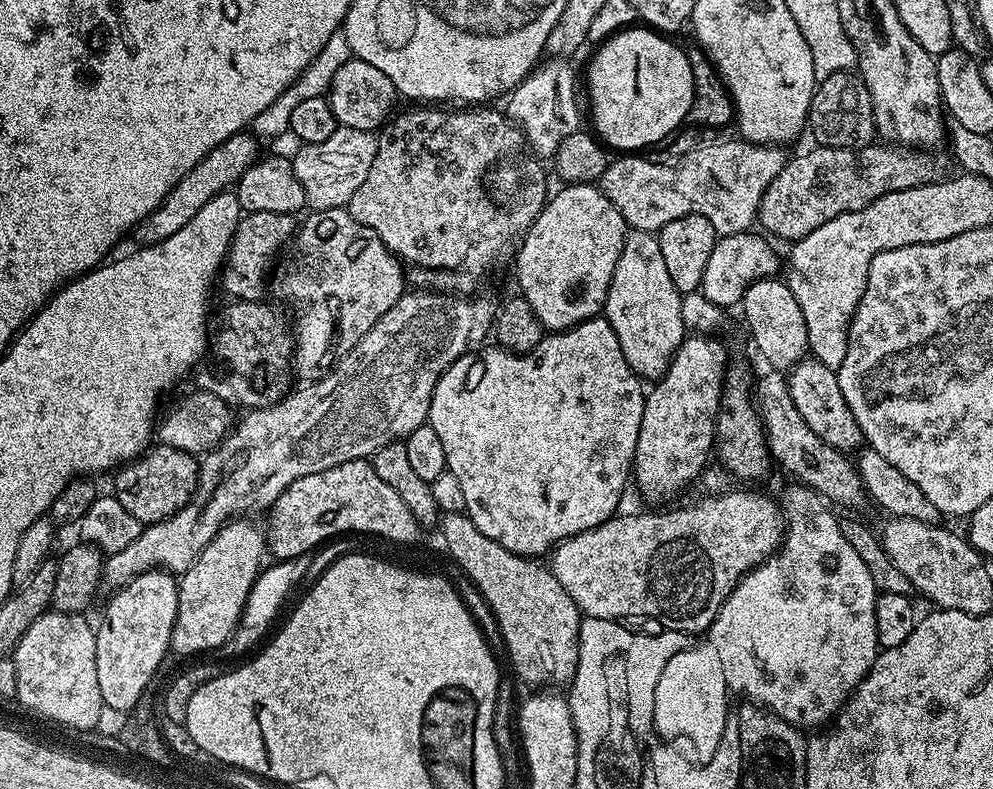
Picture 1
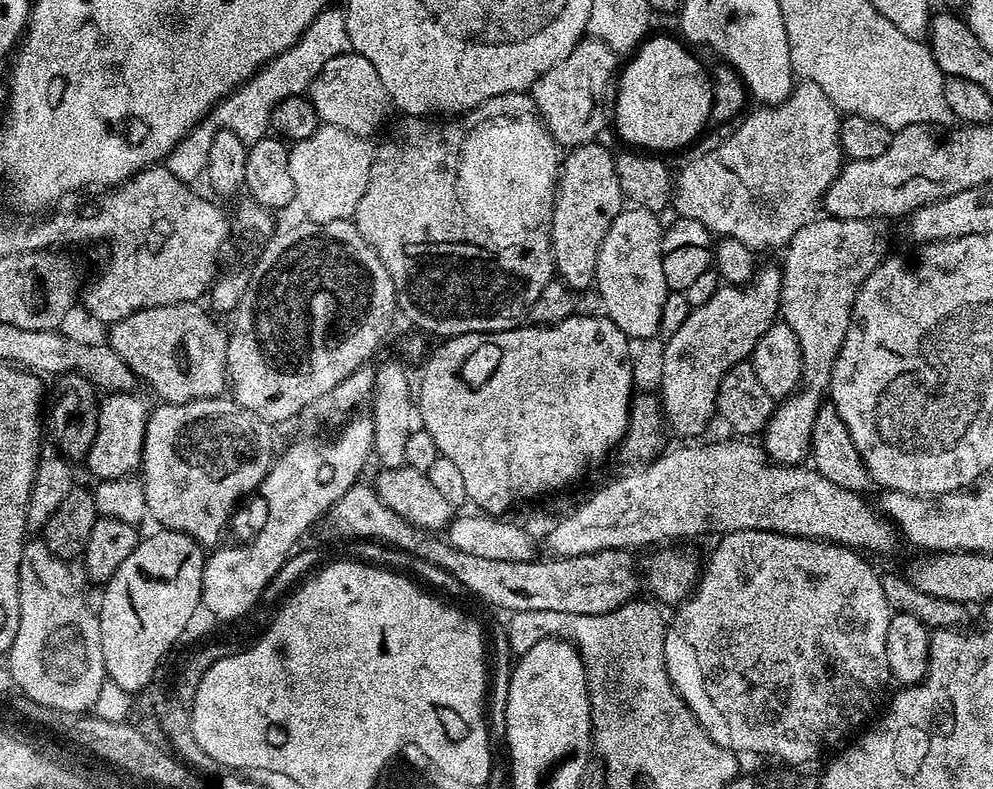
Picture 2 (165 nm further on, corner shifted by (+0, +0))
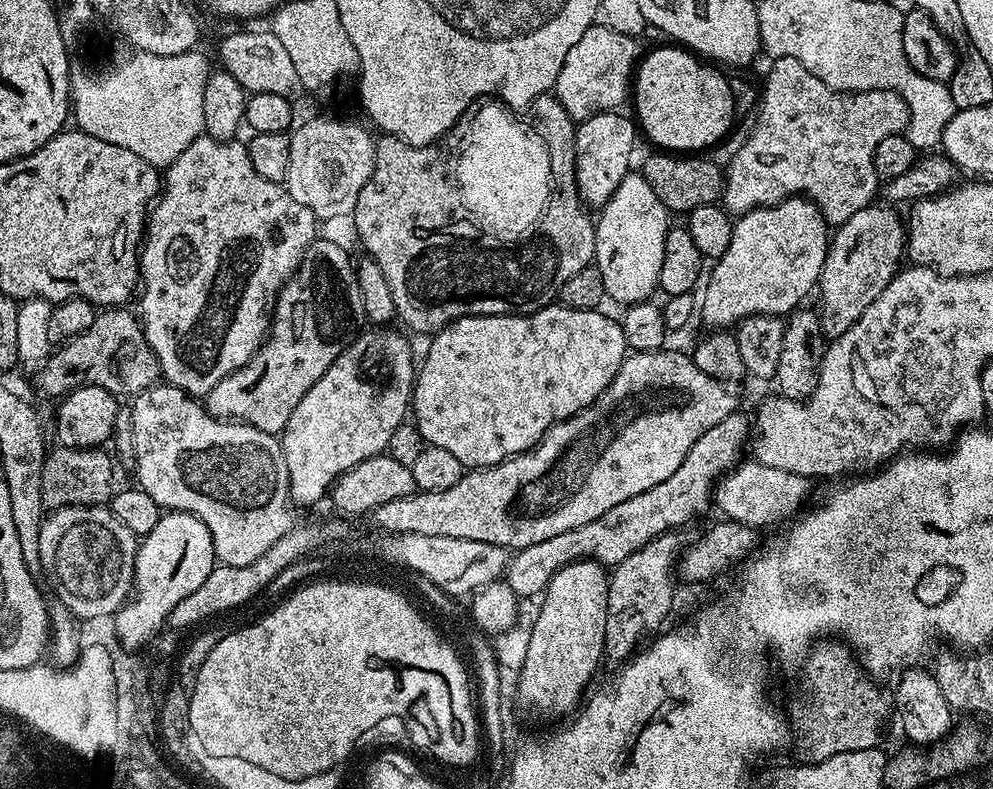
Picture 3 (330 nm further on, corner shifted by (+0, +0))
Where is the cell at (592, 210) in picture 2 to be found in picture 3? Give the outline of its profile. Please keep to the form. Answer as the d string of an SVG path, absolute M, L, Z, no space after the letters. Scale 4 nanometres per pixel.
M613 110L610 112L599 112L590 117L589 120L581 120L576 124L576 178L577 190L580 199L584 201L589 209L599 210L622 186L622 178L626 178L632 164L632 151L636 148L636 132L638 136L638 124L631 115L623 116L623 111Z

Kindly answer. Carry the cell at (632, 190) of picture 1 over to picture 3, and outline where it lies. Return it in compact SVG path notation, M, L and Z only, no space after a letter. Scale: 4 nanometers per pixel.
M778 56L771 61L771 64L772 69L769 70L764 84L762 80L762 91L758 96L758 111L754 122L754 134L750 134L746 146L742 146L742 150L738 150L738 154L730 161L724 172L723 207L729 213L743 214L753 212L756 208L768 208L772 204L787 200L789 196L802 196L816 203L829 225L838 226L842 222L846 222L846 218L852 217L853 214L858 214L858 210L869 207L875 201L872 199L876 196L878 177L874 170L874 150L878 150L878 142L882 142L882 138L899 136L907 129L908 107L906 102L897 92L883 92L882 90L853 93L836 92L830 86L826 86L826 82L822 82L822 78L814 78L814 74L810 74L810 70L806 70L806 66L802 66L802 62L798 62L794 58Z

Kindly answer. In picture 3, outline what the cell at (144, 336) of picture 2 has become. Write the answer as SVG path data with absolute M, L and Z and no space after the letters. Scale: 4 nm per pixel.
M112 306L101 311L94 326L61 343L39 369L40 388L48 396L63 398L84 384L102 386L114 394L144 392L161 379L160 363L144 337L144 325L135 311Z

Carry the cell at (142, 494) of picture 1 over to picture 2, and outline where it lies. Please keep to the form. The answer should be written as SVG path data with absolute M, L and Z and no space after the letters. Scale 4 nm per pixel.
M114 392L105 395L99 401L97 433L94 444L90 446L86 457L88 472L96 476L97 481L117 480L123 476L132 476L141 467L140 455L144 452L144 435L149 409L132 392Z

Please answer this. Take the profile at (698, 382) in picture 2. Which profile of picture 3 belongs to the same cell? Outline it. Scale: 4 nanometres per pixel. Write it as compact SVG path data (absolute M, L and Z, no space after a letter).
M789 196L768 208L743 213L733 223L726 254L711 265L709 276L707 273L704 300L702 296L698 304L699 319L704 319L709 329L728 330L748 316L787 317L819 285L829 243L828 221L816 203L805 197Z

